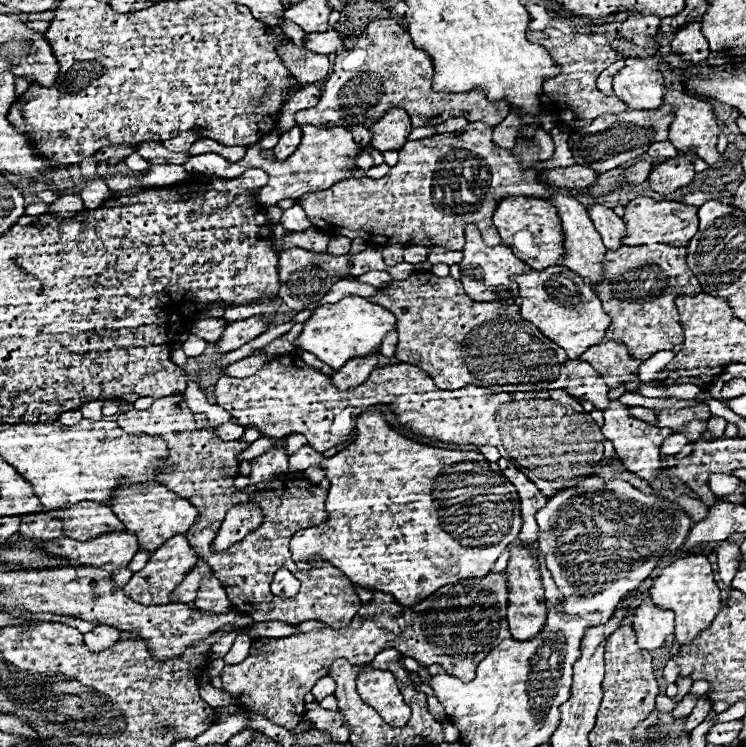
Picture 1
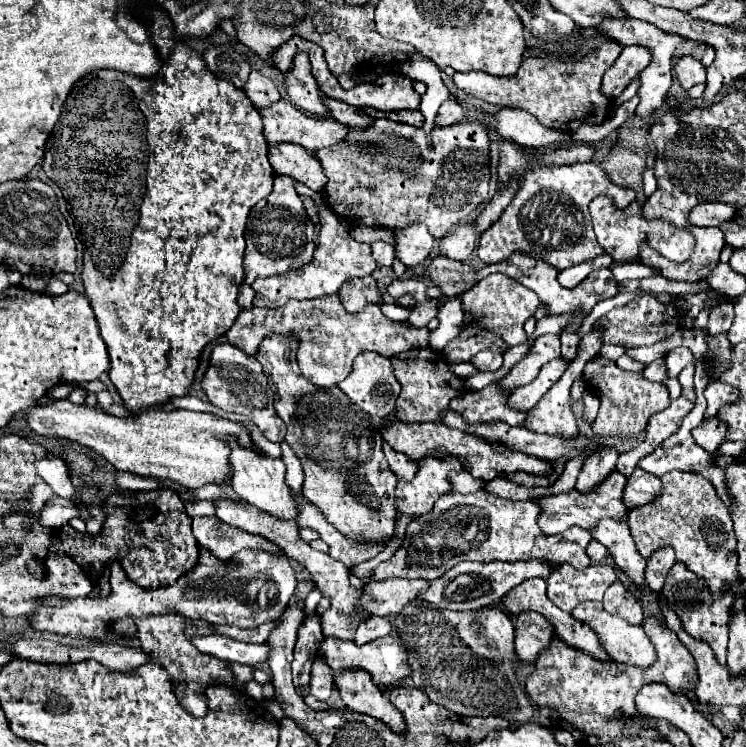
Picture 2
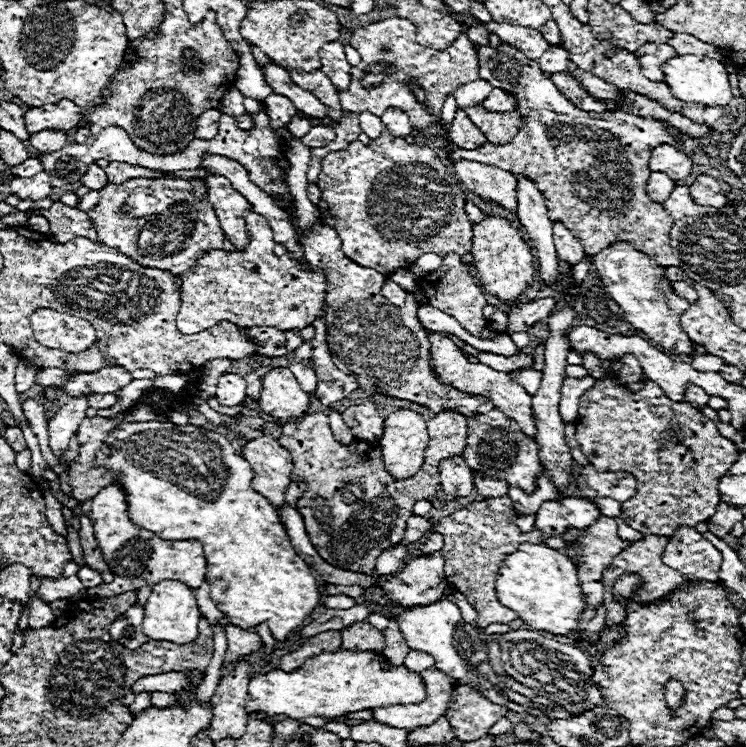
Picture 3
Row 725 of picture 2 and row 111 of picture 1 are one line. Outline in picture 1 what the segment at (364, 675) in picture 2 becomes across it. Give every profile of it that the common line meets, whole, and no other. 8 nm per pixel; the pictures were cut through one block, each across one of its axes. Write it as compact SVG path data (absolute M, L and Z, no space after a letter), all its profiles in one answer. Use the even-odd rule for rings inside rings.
M392 108L384 114L384 118L368 126L368 130L372 132L372 146L384 152L384 150L400 150L412 128L408 114L400 108Z

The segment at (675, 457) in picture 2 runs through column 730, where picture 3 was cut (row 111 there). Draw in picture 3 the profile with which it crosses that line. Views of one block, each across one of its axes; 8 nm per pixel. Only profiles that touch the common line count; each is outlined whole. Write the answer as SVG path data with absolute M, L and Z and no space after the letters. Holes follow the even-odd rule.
M494 88L490 92L490 96L482 102L482 106L488 110L496 110L496 112L508 112L508 110L516 108L516 96L502 92L500 88Z

